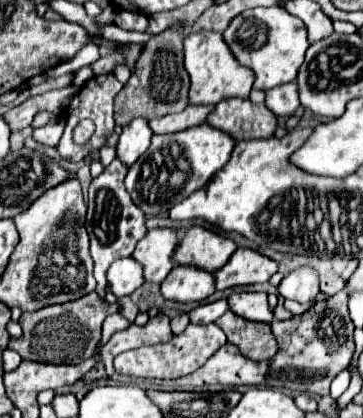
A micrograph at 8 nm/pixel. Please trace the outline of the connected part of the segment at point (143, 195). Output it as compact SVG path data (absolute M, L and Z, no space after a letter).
M207 123L181 133L153 135L149 149L133 167L129 167L125 189L133 203L145 213L145 217L167 215L173 205L201 189L229 161L233 145L235 141L227 133L213 129Z

